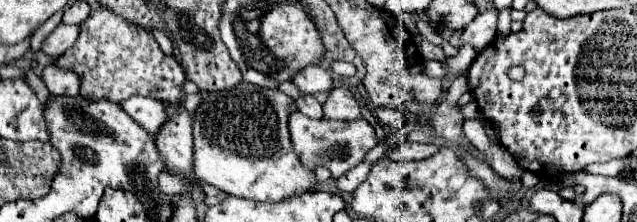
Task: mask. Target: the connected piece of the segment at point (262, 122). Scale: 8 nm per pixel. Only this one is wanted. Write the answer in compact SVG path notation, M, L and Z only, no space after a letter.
M240 82L240 86L232 88L232 90L222 90L222 92L206 92L204 94L204 100L200 104L200 108L196 110L196 116L194 116L194 174L198 180L202 182L208 182L212 186L216 186L218 190L226 192L226 194L232 194L232 196L238 196L238 198L250 198L250 200L258 200L258 202L282 202L286 198L292 198L292 196L298 196L302 192L312 192L316 190L318 186L318 180L316 180L316 174L312 170L308 170L302 162L300 162L300 156L292 150L292 140L290 140L290 132L288 132L288 118L290 114L296 110L296 104L290 96L282 94L280 90L270 90L270 88L260 88L260 86L254 86L254 84L248 84L248 82Z

